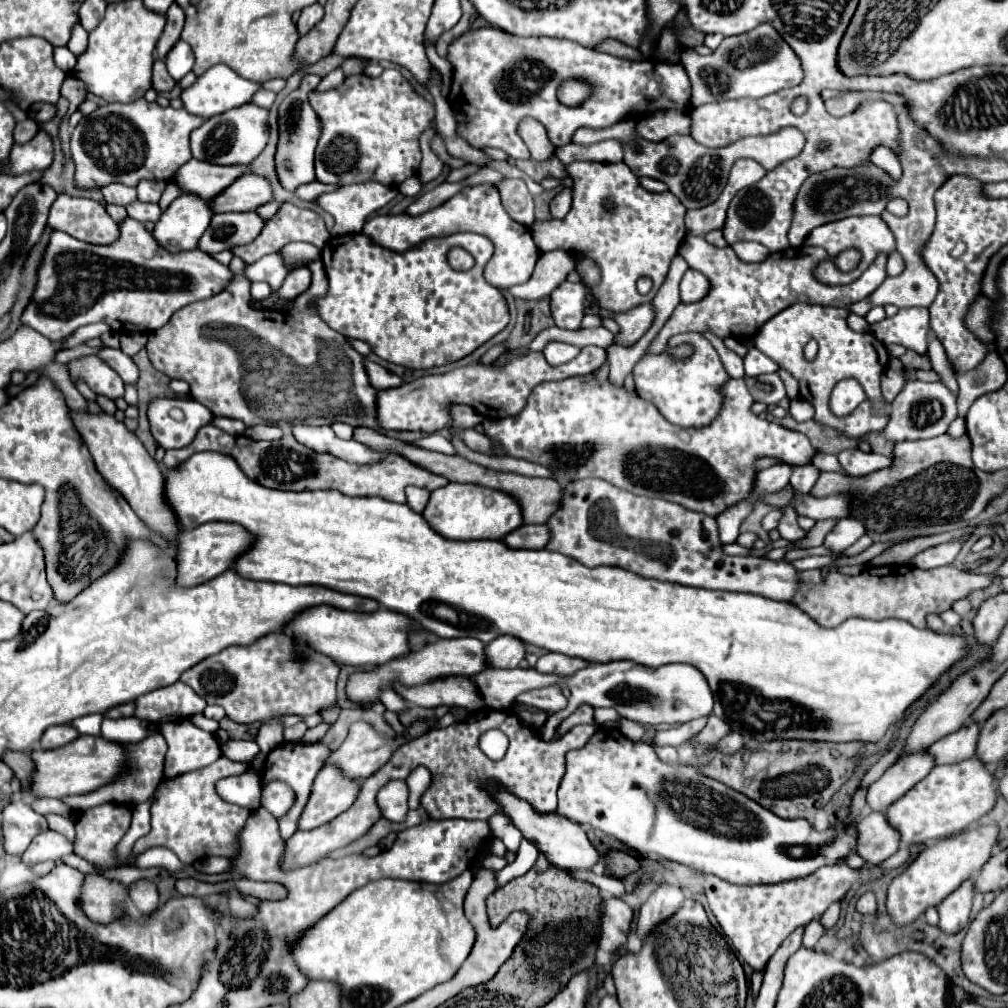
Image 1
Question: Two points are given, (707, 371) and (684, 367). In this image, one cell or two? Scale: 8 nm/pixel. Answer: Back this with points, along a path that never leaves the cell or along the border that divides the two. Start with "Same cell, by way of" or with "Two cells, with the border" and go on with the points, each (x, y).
Same cell, by way of (696, 371)

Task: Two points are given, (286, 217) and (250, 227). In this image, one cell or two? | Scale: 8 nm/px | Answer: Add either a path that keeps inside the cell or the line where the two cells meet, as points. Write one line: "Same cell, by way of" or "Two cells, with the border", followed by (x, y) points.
Two cells, with the border (232, 251), (237, 246), (242, 246), (243, 244), (249, 244), (249, 242), (252, 242), (261, 233), (261, 230), (264, 229), (265, 220)

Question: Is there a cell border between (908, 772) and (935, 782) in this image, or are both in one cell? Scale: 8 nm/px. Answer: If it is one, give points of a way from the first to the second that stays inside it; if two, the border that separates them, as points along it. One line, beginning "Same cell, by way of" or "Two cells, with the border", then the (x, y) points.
Two cells, with the border (884, 813), (893, 802), (897, 802), (915, 784), (924, 780), (936, 765)

